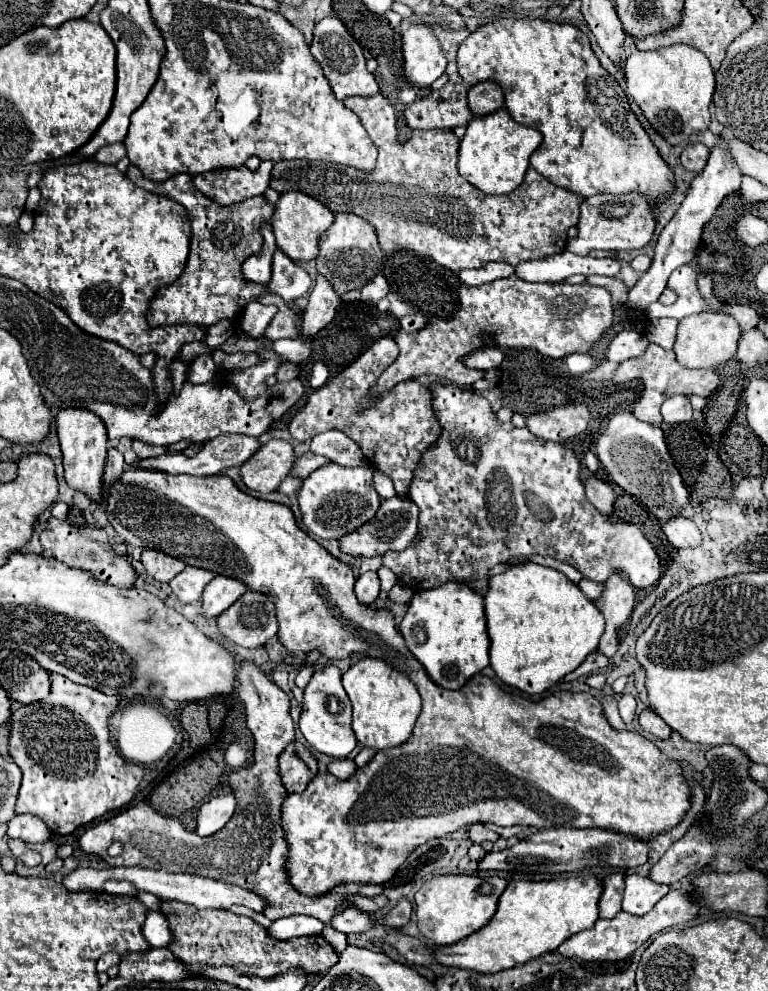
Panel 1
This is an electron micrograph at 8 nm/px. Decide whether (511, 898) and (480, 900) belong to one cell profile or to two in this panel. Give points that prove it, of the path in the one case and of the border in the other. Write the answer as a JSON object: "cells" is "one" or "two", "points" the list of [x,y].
{"cells":"two","points":[[434,948],[449,947],[454,945],[454,943],[459,943],[490,923],[490,919],[494,918],[498,910],[500,897],[506,890],[509,882]]}

